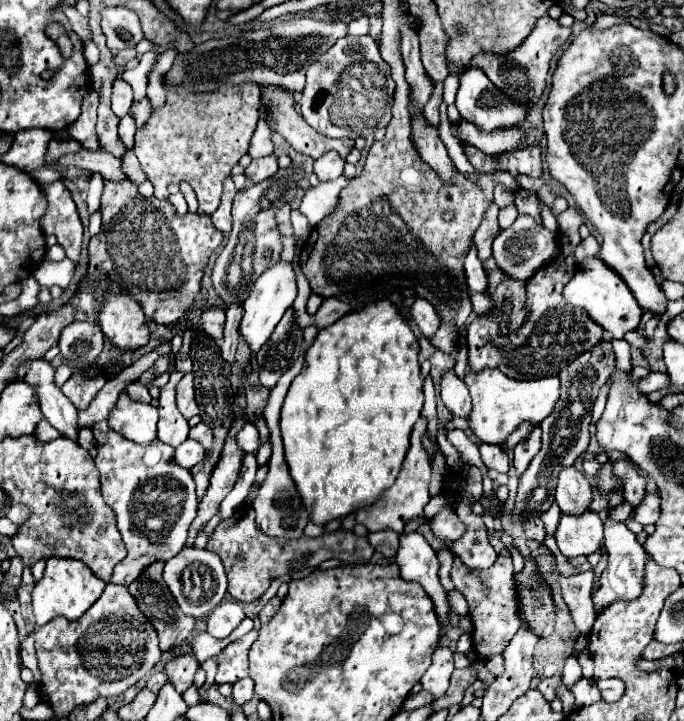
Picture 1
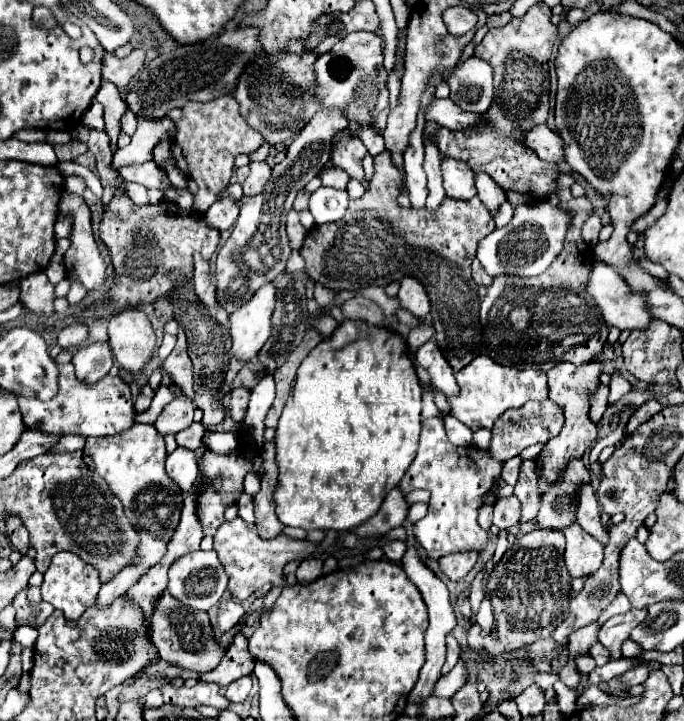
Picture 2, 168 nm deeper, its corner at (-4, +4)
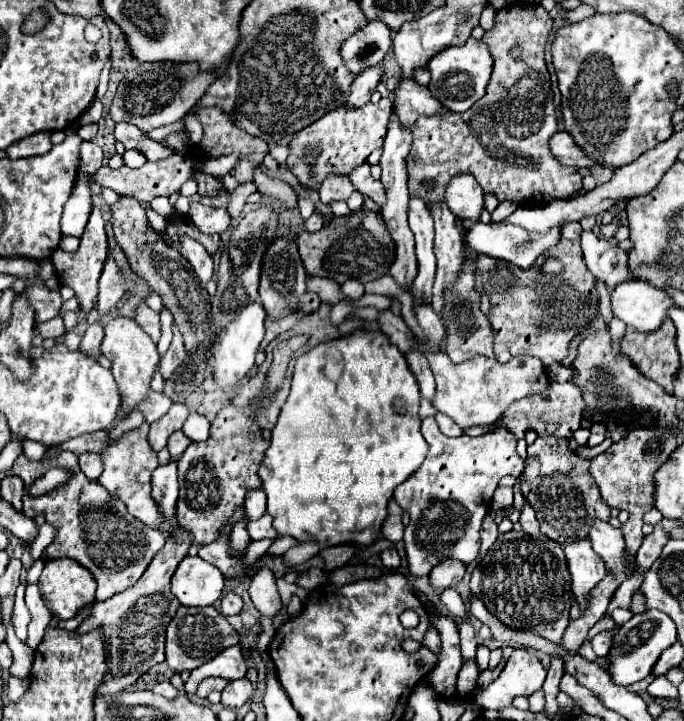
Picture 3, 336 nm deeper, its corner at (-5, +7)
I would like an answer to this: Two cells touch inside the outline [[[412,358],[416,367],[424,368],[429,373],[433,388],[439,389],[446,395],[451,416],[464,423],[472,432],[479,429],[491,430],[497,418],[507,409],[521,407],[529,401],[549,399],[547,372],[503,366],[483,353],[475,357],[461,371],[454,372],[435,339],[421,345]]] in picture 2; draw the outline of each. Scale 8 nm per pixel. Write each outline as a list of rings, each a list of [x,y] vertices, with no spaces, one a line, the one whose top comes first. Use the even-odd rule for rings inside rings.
[[[435,339],[421,345],[412,358],[416,367],[424,368],[429,373],[433,388],[439,389],[447,398],[460,393],[455,372],[444,358]]]
[[[483,353],[461,371],[455,372],[455,377],[460,393],[448,398],[451,416],[464,423],[472,432],[479,429],[491,430],[497,418],[507,409],[521,407],[529,401],[549,399],[547,372],[503,366]]]

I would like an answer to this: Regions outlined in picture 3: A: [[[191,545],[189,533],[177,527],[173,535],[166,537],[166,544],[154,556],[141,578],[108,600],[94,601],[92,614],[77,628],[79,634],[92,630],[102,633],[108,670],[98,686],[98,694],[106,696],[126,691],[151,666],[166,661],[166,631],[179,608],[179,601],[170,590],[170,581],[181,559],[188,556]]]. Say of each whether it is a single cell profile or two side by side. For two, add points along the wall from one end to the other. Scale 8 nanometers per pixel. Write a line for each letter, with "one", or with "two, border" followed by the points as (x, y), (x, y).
A: one

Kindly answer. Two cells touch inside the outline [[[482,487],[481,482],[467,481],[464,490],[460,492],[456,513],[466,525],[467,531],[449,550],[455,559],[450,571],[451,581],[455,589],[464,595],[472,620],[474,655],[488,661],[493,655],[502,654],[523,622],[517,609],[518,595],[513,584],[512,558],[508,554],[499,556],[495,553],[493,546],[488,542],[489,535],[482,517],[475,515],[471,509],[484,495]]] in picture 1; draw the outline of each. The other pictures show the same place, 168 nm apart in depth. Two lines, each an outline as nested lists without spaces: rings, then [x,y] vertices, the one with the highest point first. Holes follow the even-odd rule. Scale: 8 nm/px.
[[[467,481],[460,492],[459,504],[456,508],[458,518],[466,525],[466,534],[450,547],[450,553],[465,568],[473,571],[490,568],[497,560],[493,546],[488,542],[488,532],[481,516],[473,513],[472,505],[484,495],[483,483]]]
[[[508,554],[498,556],[493,565],[485,570],[473,571],[457,559],[453,561],[450,571],[451,581],[455,589],[464,595],[469,608],[473,630],[473,652],[477,658],[490,660],[493,655],[502,654],[509,642],[520,630],[521,621],[518,612],[518,595],[513,584],[514,567],[512,558]]]

